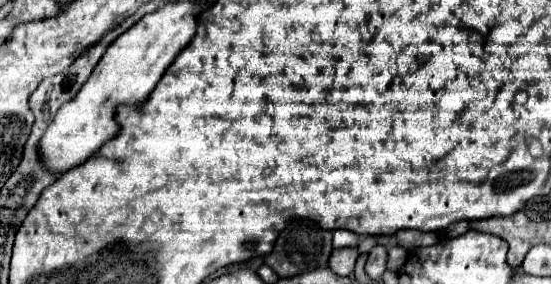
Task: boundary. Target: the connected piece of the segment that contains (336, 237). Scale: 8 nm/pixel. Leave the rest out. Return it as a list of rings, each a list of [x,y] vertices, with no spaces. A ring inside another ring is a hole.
[[[343,229],[333,231],[333,247],[349,247],[349,245],[353,245],[353,247],[359,245],[359,239],[355,233],[343,231]]]

